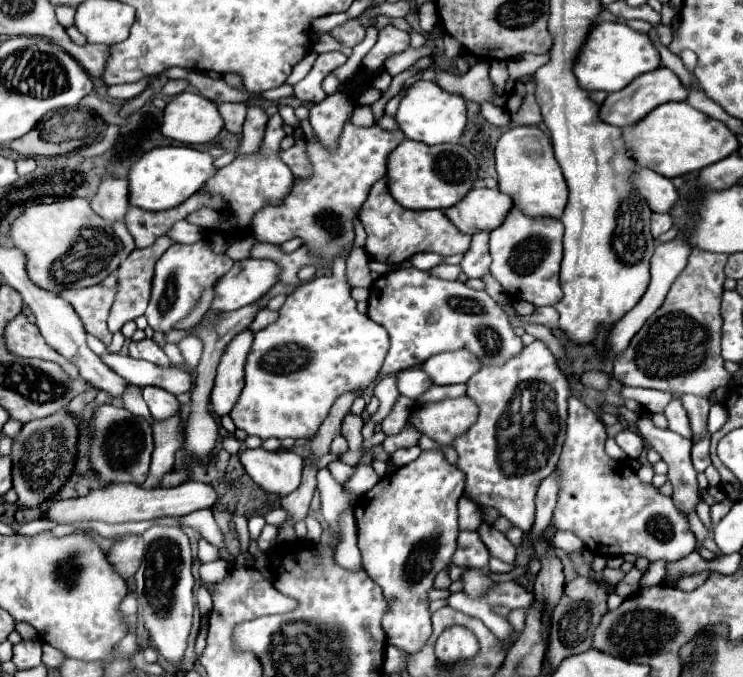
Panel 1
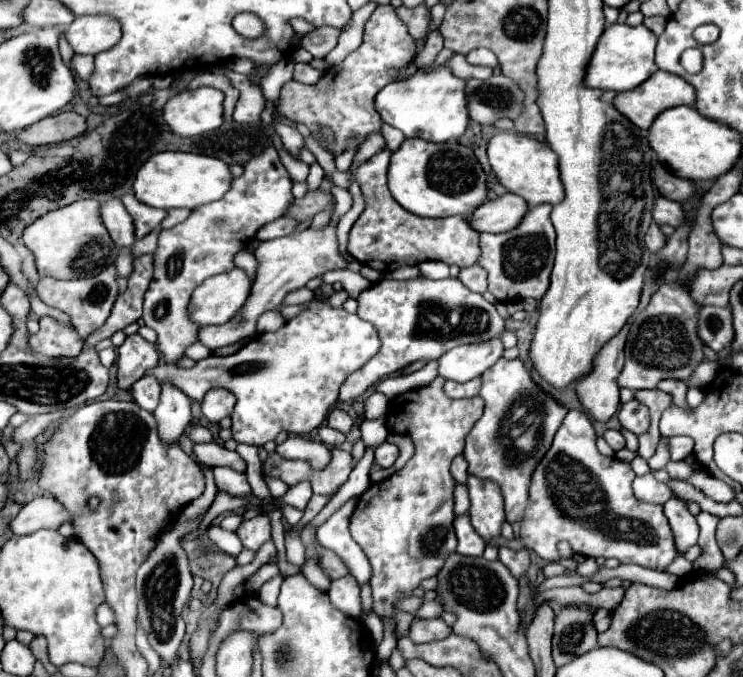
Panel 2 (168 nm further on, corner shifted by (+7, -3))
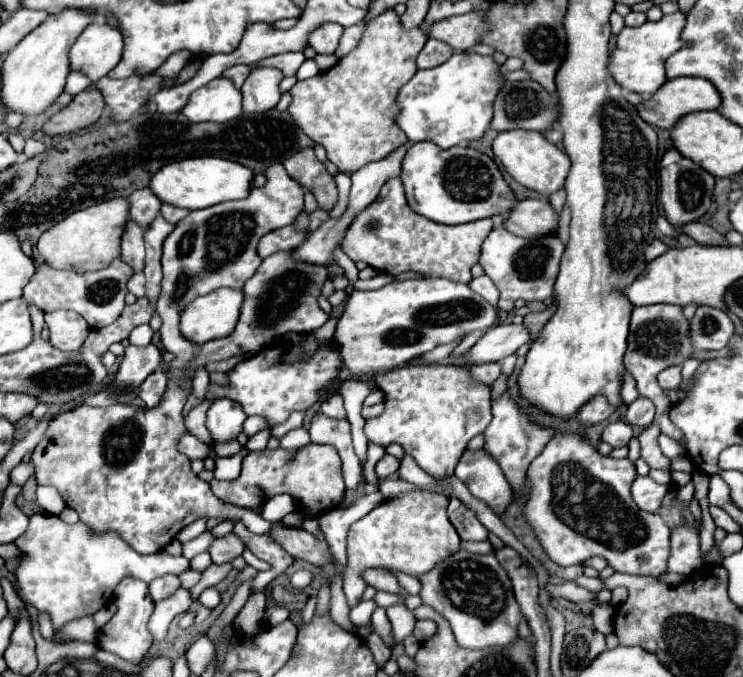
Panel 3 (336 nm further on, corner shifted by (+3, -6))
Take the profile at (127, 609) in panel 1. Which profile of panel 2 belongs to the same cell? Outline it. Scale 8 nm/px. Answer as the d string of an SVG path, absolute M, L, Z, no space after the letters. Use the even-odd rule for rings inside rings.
M101 603L99 607L97 607L97 623L101 625L101 627L107 627L107 625L111 625L113 623L113 611L107 607L107 603Z

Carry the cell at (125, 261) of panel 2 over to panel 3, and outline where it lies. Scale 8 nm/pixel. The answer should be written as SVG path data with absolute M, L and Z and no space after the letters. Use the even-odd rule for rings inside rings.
M135 272L135 274L129 278L127 288L129 288L129 292L133 292L137 298L145 296L145 276L143 276L141 272Z

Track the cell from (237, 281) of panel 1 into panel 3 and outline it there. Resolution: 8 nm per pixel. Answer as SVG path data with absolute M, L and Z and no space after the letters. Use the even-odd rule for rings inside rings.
M217 288L195 298L181 314L181 332L185 338L203 344L231 334L241 312L243 290Z

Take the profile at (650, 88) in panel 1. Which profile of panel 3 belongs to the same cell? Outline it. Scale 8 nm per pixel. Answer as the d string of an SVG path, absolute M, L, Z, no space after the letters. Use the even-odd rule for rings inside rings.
M685 76L685 78L667 80L651 98L643 100L641 104L637 104L637 112L647 124L663 128L663 130L669 130L669 128L675 126L675 122L681 116L685 116L689 112L699 112L699 110L715 110L717 106L719 106L719 94L713 88L713 84L705 82L703 78Z

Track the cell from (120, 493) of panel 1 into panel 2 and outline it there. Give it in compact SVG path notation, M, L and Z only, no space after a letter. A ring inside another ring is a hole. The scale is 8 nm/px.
M51 495L37 497L27 503L11 521L13 535L29 535L37 529L59 529L61 523L71 521L71 513Z

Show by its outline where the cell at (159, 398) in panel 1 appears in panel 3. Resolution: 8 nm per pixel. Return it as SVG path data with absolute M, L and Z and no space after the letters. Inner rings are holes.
M157 370L157 372L153 372L153 374L141 384L139 398L145 402L147 408L153 408L153 406L159 404L161 396L165 394L165 390L167 390L167 376L165 376L165 372Z

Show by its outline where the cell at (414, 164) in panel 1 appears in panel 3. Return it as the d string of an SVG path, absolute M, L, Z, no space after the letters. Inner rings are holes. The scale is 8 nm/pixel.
M433 142L411 144L403 158L401 182L411 210L439 224L465 224L491 218L493 214L509 212L517 202L497 164L469 146L453 146L443 154L443 150Z

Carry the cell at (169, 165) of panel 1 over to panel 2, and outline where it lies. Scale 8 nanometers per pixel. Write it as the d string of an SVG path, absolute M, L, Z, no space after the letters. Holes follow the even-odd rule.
M165 151L165 153L151 155L139 167L133 189L137 199L151 207L197 209L205 203L221 199L229 191L231 181L233 181L233 175L229 165L217 157L207 157L199 153L167 153Z

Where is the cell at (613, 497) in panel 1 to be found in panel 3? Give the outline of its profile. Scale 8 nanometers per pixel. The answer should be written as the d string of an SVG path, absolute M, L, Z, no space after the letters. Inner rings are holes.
M559 432L545 450L531 462L527 470L531 494L525 504L523 516L533 528L545 554L559 566L583 564L591 556L603 556L615 572L659 576L667 570L667 560L671 554L669 546L669 526L661 514L643 512L631 498L631 484L637 478L635 464L629 458L605 458L591 446L591 442L577 432Z

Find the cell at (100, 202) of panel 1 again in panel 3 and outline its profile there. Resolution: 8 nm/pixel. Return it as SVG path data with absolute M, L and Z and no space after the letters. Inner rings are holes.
M127 220L121 236L121 258L135 270L143 270L143 256L145 256L145 246L143 246L143 228L137 226L133 220Z

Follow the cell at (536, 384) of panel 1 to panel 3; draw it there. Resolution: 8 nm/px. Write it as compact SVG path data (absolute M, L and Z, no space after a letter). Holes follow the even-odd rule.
M503 392L499 398L493 398L491 400L491 410L493 410L493 420L487 426L487 430L483 432L483 436L485 436L483 450L501 466L501 470L503 470L505 478L509 480L513 492L521 494L521 490L525 486L525 474L527 474L527 468L529 468L531 460L535 460L543 452L547 442L553 438L555 430L535 424L519 408L519 404L509 396L509 392Z

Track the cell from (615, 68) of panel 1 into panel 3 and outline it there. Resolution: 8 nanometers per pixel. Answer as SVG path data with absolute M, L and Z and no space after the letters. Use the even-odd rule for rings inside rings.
M675 12L669 16L663 16L659 22L645 22L639 28L623 28L617 36L615 50L609 54L607 70L613 76L613 80L629 90L637 92L645 98L651 98L653 92L667 80L665 76L665 60L681 48L681 30L685 26L685 14Z

